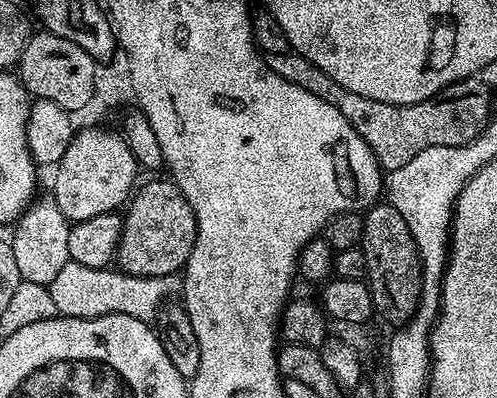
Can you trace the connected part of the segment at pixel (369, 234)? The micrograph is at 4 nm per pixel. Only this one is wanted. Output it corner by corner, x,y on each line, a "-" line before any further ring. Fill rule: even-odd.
377,203
363,214
364,230
358,248
366,259
366,282
372,293
372,308
381,313
395,327
404,324
416,314
422,291
422,267
414,235
398,211
387,203

